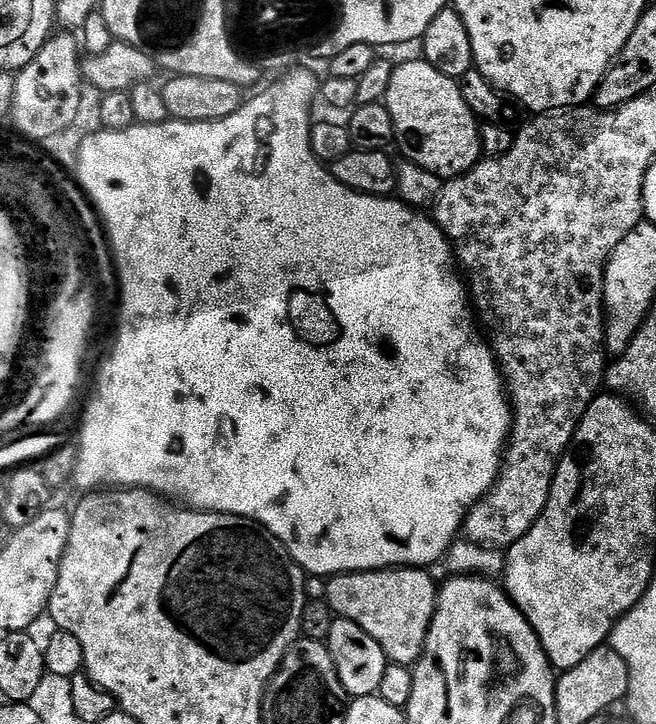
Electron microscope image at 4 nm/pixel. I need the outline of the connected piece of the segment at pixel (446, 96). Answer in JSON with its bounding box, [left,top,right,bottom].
[386,58,482,178]

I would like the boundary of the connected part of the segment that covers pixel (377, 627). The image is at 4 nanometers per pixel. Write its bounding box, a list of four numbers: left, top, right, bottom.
[326,568,438,666]

